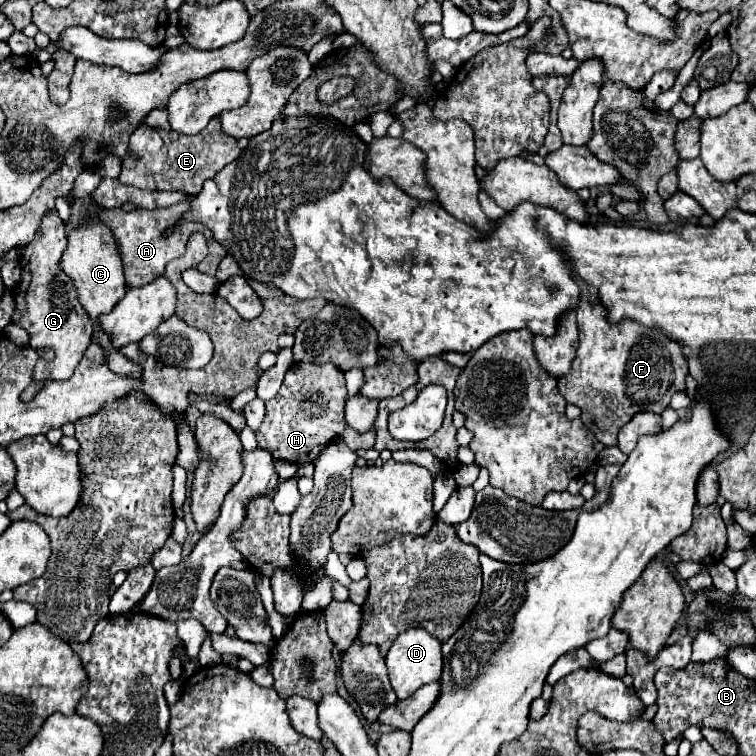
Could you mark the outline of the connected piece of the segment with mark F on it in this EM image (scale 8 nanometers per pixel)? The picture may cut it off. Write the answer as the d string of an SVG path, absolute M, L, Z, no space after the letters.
M582 286L582 298L576 310L580 346L570 374L558 380L558 390L568 404L582 410L580 418L584 426L588 426L602 444L614 446L618 428L630 422L634 414L662 414L676 392L686 392L688 364L682 358L680 346L656 330L646 330L646 326L638 326L638 322L610 326L606 322L606 310L598 306L590 286Z

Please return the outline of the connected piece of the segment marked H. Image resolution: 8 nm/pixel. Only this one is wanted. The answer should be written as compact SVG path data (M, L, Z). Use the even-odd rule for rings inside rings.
M296 364L284 376L282 388L276 398L266 402L266 416L262 426L256 430L256 440L260 448L272 452L276 460L290 464L310 464L316 456L330 444L334 436L344 436L347 446L356 451L374 446L374 428L364 436L348 430L344 422L344 402L346 402L346 384L344 374L336 366L314 366L314 364Z

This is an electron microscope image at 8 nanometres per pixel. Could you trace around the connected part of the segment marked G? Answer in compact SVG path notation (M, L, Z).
M50 210L50 212L44 214L42 224L36 230L36 236L34 236L32 242L28 242L24 246L18 246L18 252L20 252L18 262L20 262L20 268L22 268L22 280L12 290L12 296L14 296L14 302L16 302L16 310L14 310L12 318L18 326L22 326L30 334L30 348L34 348L34 350L50 348L54 352L54 360L40 358L36 362L36 368L34 368L36 372L34 374L42 374L42 380L66 380L66 378L70 378L76 364L80 362L86 346L90 344L92 332L94 332L92 320L90 320L88 312L84 310L84 306L78 300L74 282L68 278L68 274L60 266L60 256L62 256L64 250L66 250L66 226L64 226L64 222L62 222L62 218L58 216L56 210Z

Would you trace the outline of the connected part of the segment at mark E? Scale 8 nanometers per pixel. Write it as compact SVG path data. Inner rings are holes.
M212 118L208 126L196 136L184 136L174 130L150 128L148 124L140 124L130 136L132 154L122 162L120 182L130 184L142 190L172 190L184 194L198 194L202 190L202 182L222 170L226 164L234 162L240 156L240 148L236 138L228 136L220 128L220 118Z

